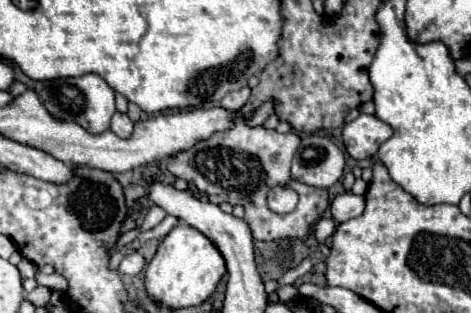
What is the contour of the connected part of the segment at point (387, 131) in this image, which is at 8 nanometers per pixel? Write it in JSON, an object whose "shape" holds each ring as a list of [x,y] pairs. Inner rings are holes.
{"shape":[[[360,113],[354,121],[344,125],[342,137],[344,137],[346,151],[354,159],[360,161],[360,159],[368,159],[368,157],[376,155],[378,147],[388,137],[392,137],[392,127],[388,123],[376,119],[374,115]]]}

